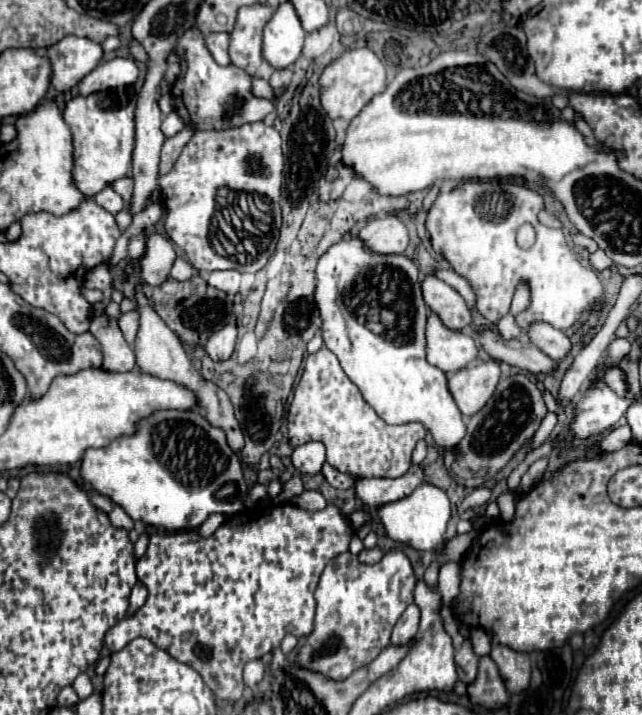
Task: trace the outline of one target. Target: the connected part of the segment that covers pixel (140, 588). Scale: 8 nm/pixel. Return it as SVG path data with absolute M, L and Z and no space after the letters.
M137 581L133 591L131 591L131 597L129 597L129 615L135 613L145 603L145 599L147 599L147 589L141 581Z

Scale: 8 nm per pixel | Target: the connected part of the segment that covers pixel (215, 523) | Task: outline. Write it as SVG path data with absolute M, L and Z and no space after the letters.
M211 515L211 517L199 527L199 535L201 535L201 537L209 537L209 535L213 535L215 529L217 529L223 521L225 521L223 515Z

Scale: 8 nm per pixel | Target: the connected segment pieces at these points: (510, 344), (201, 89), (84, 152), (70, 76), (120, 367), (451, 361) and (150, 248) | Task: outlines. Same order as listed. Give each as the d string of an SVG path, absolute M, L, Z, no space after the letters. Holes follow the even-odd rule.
M481 331L477 333L477 339L495 361L503 361L531 373L551 373L557 365L557 361L543 355L543 351L539 351L527 337L507 341L495 331Z
M191 27L183 33L183 37L177 43L177 51L181 57L181 75L175 81L175 87L171 89L173 105L179 117L185 121L191 129L215 129L221 127L241 127L247 123L263 121L265 115L269 115L275 107L273 101L255 97L251 93L251 81L253 77L239 69L237 65L217 65L211 57L209 49L205 47L203 33L197 27ZM233 99L241 99L241 105L237 105ZM237 109L237 119L225 119L225 113L233 113Z
M133 87L111 89L87 97L79 95L67 103L63 119L73 133L75 183L83 191L83 195L93 197L103 187L127 175L135 147L135 105L137 93Z
M67 35L49 49L47 57L53 65L53 87L67 93L101 63L103 47L91 39Z
M97 315L91 321L89 331L99 339L99 343L103 347L103 369L123 373L123 371L131 371L135 367L135 353L127 345L127 341L117 325L117 319L111 319L107 315Z
M431 313L427 319L427 361L445 373L457 373L477 359L475 339L465 331L447 329Z
M151 233L151 239L147 239L147 255L139 261L139 277L143 283L155 287L163 281L167 281L169 271L175 261L175 249L173 243L159 233Z

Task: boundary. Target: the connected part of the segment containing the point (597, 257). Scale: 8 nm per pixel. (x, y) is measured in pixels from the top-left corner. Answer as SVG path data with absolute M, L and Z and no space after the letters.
M597 249L595 253L591 253L589 255L589 263L597 269L597 271L603 271L603 269L607 269L607 267L611 267L611 259L601 251L601 249Z

